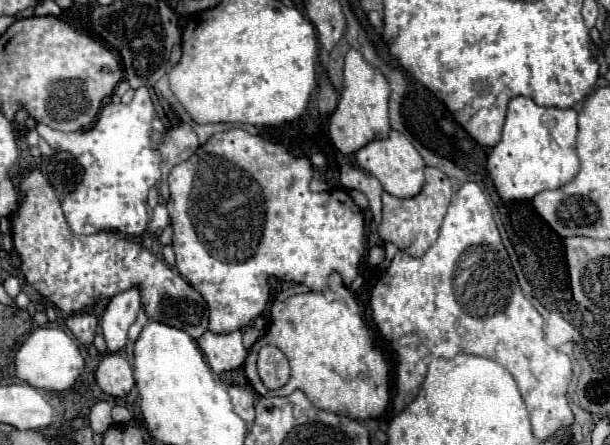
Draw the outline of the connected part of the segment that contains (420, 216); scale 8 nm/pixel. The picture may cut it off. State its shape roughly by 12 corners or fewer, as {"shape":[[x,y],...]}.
{"shape":[[425,167],[415,197],[383,193],[377,227],[385,243],[413,257],[437,239],[453,189]]}

